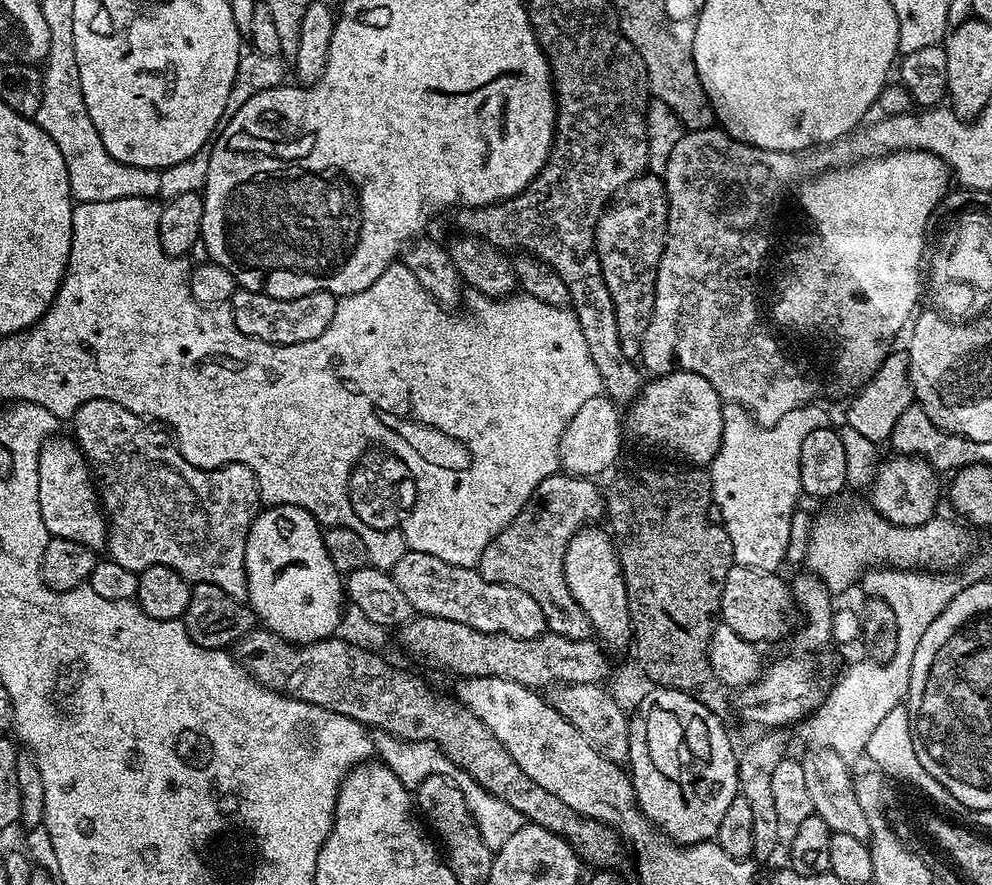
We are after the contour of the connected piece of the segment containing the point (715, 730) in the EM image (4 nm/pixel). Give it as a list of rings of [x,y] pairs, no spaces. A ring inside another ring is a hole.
[[[659,686],[646,694],[638,711],[628,721],[630,754],[626,764],[630,769],[636,800],[646,819],[651,820],[659,831],[665,832],[677,844],[700,844],[713,839],[718,822],[722,822],[722,814],[726,814],[730,802],[734,802],[738,795],[738,752],[732,749],[732,740],[724,729],[724,723],[721,717],[702,706],[695,696]]]

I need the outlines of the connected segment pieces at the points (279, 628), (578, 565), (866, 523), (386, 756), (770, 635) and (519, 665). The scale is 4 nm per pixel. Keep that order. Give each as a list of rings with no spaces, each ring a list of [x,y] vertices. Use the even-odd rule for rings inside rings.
[[[273,504],[265,507],[256,513],[254,522],[248,531],[246,538],[246,578],[248,579],[248,598],[247,603],[256,614],[256,619],[268,631],[278,634],[283,640],[288,640],[294,645],[316,644],[320,640],[327,640],[337,635],[336,627],[340,624],[340,615],[344,612],[344,604],[346,608],[346,588],[342,583],[342,573],[335,568],[334,563],[327,554],[326,546],[323,545],[324,533],[322,526],[309,514],[306,510],[302,510],[298,506],[290,506],[289,504]]]
[[[585,526],[575,532],[566,546],[564,577],[572,595],[573,604],[582,606],[584,616],[592,624],[595,639],[605,649],[629,647],[632,635],[632,619],[628,609],[628,587],[620,557],[609,533],[600,526]]]
[[[871,506],[865,508],[840,508],[837,512],[824,512],[812,524],[812,533],[808,536],[808,564],[807,571],[816,576],[827,586],[828,591],[839,594],[848,583],[857,575],[856,567],[863,560],[876,560],[877,565],[891,566],[897,570],[948,570],[951,564],[956,564],[968,552],[968,532],[959,528],[952,520],[933,518],[924,524],[913,528],[899,528],[883,520],[876,509]]]
[[[379,730],[373,731],[371,738],[379,763],[394,770],[398,782],[405,784],[408,789],[415,790],[422,781],[431,776],[445,776],[448,780],[455,782],[466,798],[466,806],[470,806],[470,814],[482,834],[482,842],[486,842],[486,846],[490,846],[492,853],[495,854],[499,848],[506,846],[506,842],[510,838],[514,838],[514,834],[518,834],[518,830],[524,828],[525,818],[522,814],[518,814],[518,810],[514,810],[514,806],[506,806],[506,802],[502,802],[502,798],[494,798],[494,794],[490,794],[481,784],[474,782],[474,778],[470,778],[470,774],[466,774],[466,770],[457,766],[434,742],[398,740],[389,732]]]
[[[733,563],[730,574],[726,574],[726,586],[722,586],[719,619],[738,638],[748,640],[757,646],[763,640],[780,640],[792,628],[792,589],[787,579],[783,580],[776,572],[754,570]]]
[[[420,614],[403,625],[398,635],[414,655],[449,668],[456,678],[501,676],[527,688],[545,690],[544,688],[551,689],[556,685],[599,685],[609,679],[612,670],[608,662],[609,653],[595,639],[571,640],[557,632],[545,631],[538,638],[519,640],[513,636],[479,632],[446,618]]]

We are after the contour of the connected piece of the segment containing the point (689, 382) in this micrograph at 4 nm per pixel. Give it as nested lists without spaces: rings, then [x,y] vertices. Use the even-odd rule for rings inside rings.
[[[666,372],[649,379],[640,389],[640,395],[627,409],[626,428],[640,440],[677,452],[692,466],[708,466],[720,453],[724,441],[726,412],[719,394],[706,378],[697,372]]]

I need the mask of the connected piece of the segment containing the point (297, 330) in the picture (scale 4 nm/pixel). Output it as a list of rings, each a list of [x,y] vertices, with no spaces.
[[[237,287],[232,295],[230,307],[234,326],[238,326],[242,334],[262,342],[290,346],[298,342],[310,342],[310,338],[318,338],[318,334],[323,334],[330,326],[330,322],[334,322],[336,301],[337,297],[330,295],[329,292],[302,294],[298,298],[283,300],[270,298],[270,294],[251,292]]]

